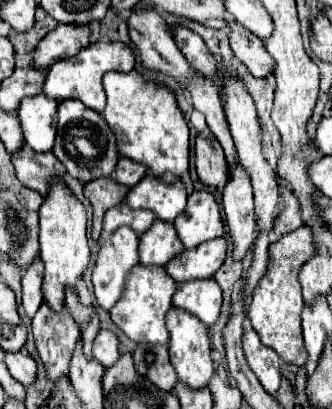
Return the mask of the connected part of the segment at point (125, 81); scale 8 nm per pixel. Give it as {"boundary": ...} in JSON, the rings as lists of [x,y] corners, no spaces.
{"boundary":[[[111,71],[103,77],[103,87],[107,93],[107,107],[101,115],[115,133],[119,155],[145,165],[155,177],[165,173],[183,177],[189,171],[189,129],[173,93],[165,87],[143,81],[137,71]]]}

